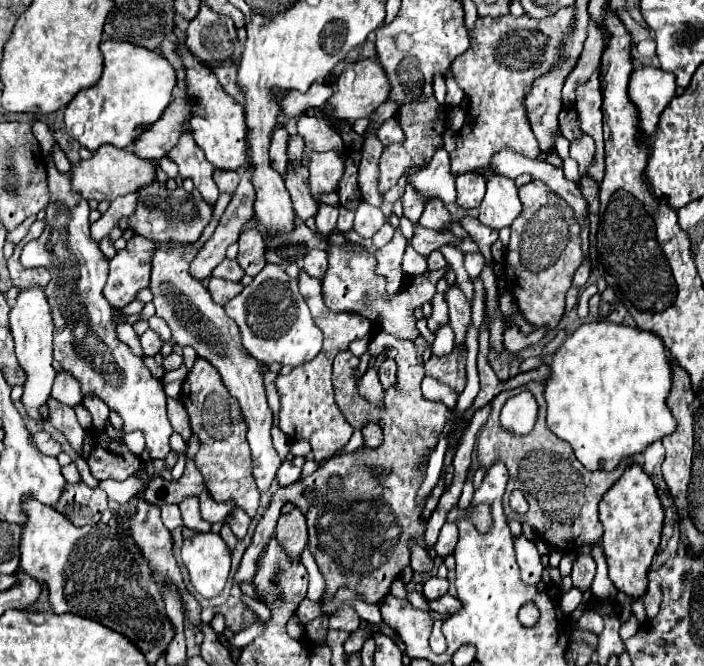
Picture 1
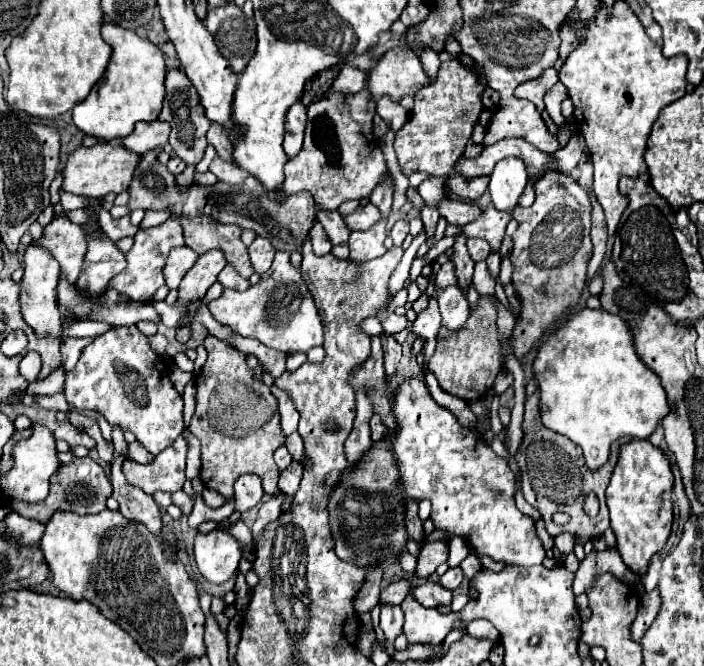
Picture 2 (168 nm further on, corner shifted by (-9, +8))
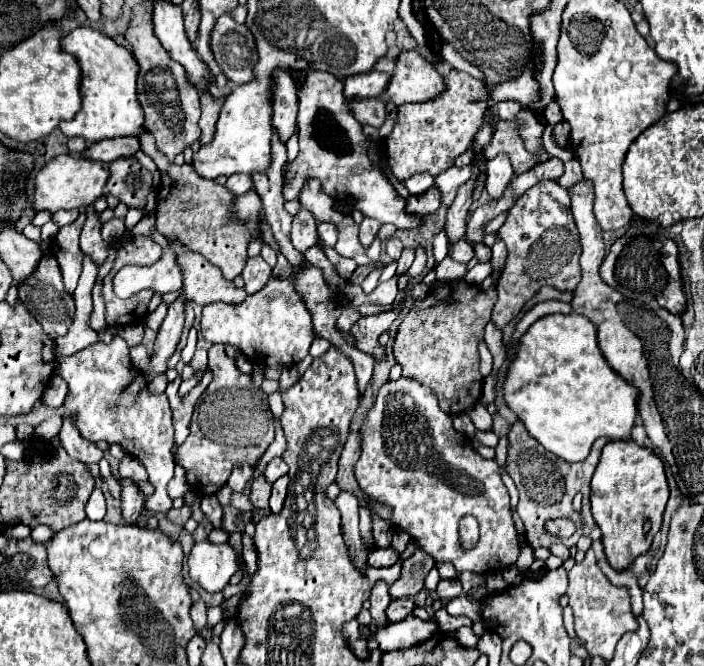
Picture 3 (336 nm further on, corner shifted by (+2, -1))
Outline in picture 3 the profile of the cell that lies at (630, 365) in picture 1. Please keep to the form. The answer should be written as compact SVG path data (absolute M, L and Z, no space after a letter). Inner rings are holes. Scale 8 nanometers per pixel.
M547 314L539 318L519 338L515 358L511 360L503 382L505 404L525 424L529 436L567 462L585 460L591 444L601 436L607 436L611 440L631 438L631 428L637 416L637 388L621 380L609 368L597 346L595 330L597 328L579 314Z

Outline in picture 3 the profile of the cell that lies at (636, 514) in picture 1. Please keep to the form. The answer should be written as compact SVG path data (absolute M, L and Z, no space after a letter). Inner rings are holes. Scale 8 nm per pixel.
M633 440L607 442L591 482L591 512L601 530L601 540L609 564L615 570L625 570L639 554L645 554L653 536L661 528L669 486L663 460L645 446ZM651 522L651 532L643 532L643 524Z

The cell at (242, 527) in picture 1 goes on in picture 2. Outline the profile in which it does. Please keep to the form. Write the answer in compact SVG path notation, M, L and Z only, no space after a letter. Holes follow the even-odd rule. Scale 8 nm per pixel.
M242 475L234 483L234 511L244 513L260 503L264 491L260 485L260 479L256 475Z

